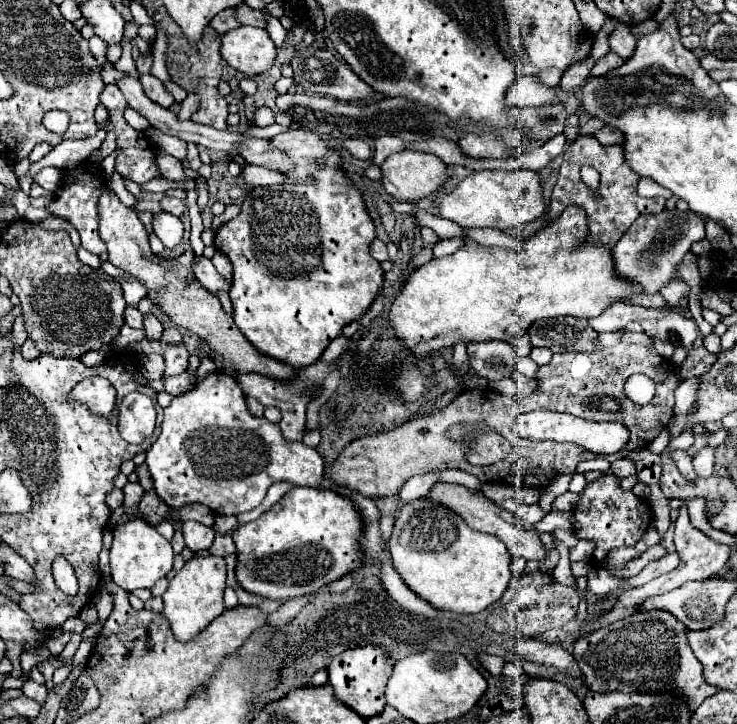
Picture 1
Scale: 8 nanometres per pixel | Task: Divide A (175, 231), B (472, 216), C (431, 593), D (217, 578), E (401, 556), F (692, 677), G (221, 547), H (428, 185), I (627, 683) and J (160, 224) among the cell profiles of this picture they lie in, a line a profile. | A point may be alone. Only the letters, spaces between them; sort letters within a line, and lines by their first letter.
A J
B
C E
D
F I
G
H

